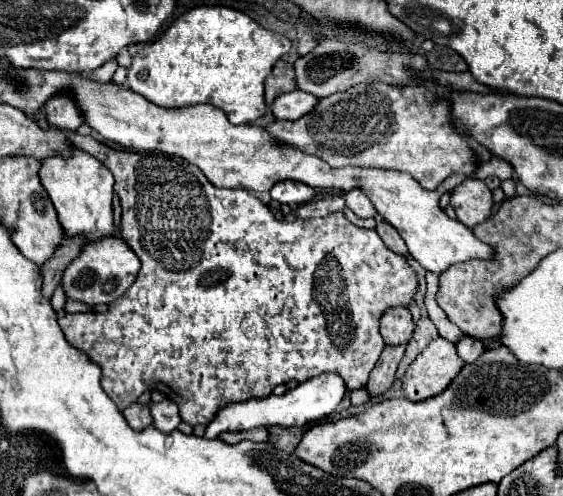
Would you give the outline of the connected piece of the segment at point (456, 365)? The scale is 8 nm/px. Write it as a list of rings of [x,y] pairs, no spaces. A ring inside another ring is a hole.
[[[436,337],[408,367],[402,377],[402,389],[410,401],[424,401],[442,393],[462,371],[464,363],[456,345]]]

